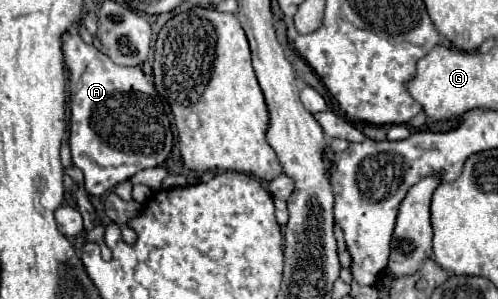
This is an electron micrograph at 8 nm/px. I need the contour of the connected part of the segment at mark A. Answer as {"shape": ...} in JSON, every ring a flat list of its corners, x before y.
{"shape":[[75,31,63,33,61,51,71,87,71,161,83,171,87,193,99,197,137,171,161,165,171,153,173,135,167,115,155,107,155,85,147,81,141,67,115,65]]}

